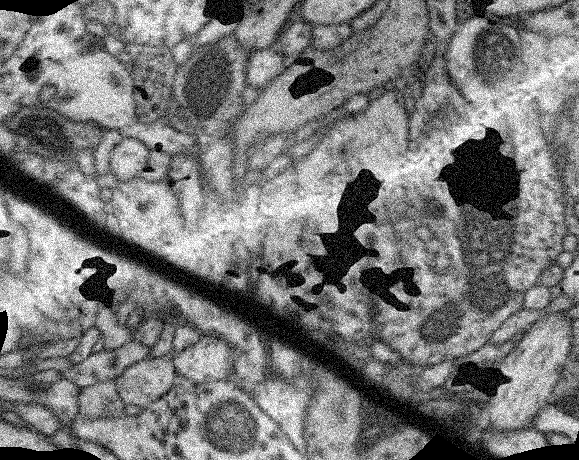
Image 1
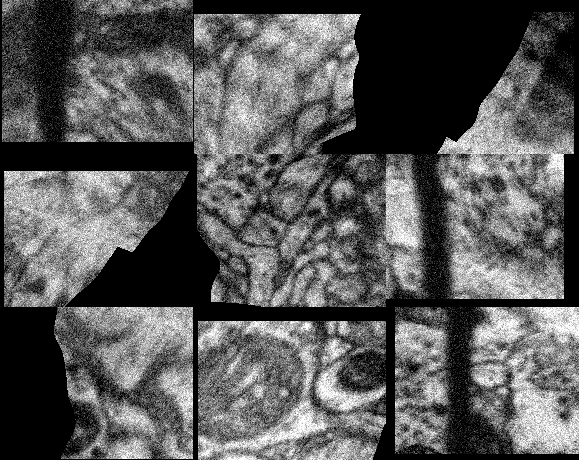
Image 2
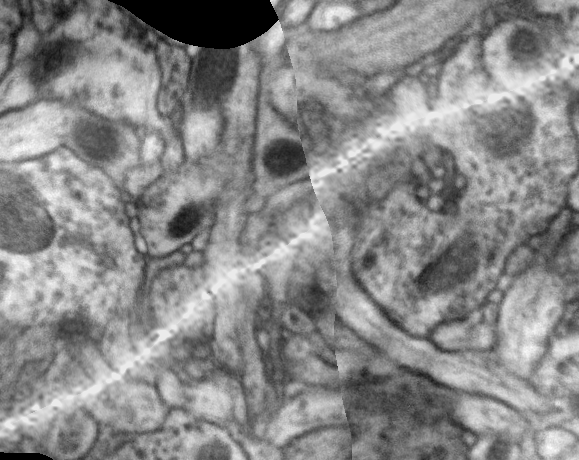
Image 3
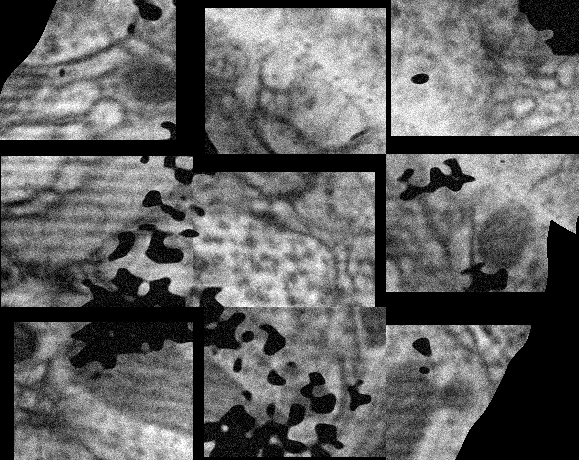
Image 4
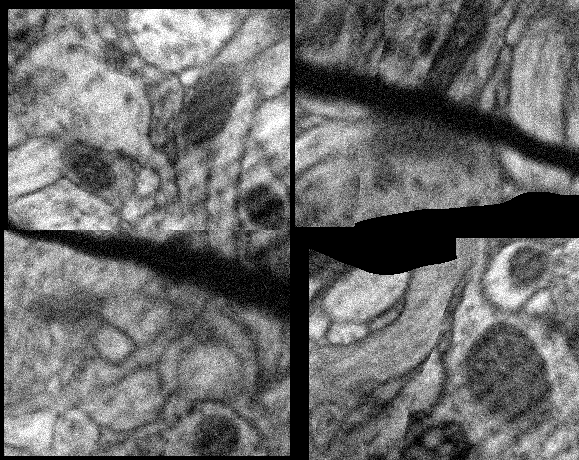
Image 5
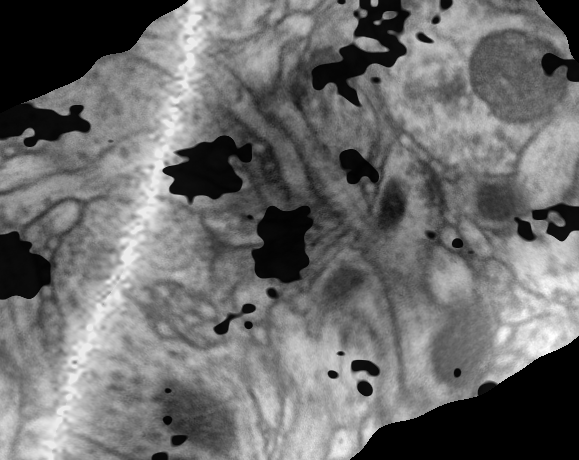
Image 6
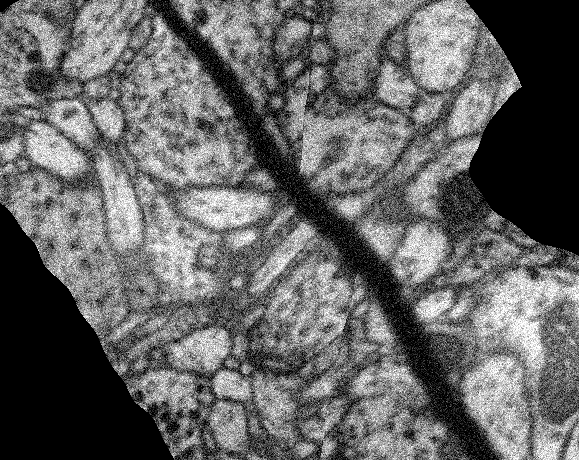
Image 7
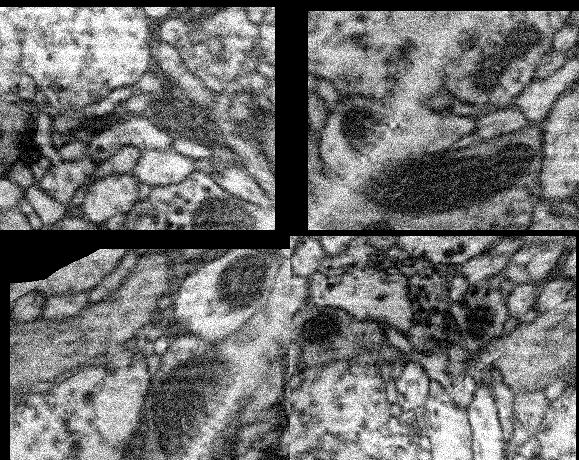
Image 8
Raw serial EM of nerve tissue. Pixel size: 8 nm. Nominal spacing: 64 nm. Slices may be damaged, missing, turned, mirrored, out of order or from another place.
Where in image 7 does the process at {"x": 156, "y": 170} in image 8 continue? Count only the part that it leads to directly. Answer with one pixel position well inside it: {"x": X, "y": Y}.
{"x": 205, "y": 351}

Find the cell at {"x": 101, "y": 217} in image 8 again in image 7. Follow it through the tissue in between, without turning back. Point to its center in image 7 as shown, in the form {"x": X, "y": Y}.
{"x": 227, "y": 421}

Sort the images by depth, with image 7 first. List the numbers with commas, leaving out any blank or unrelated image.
7, 6, 3, 5, 2, 1, 4, 8

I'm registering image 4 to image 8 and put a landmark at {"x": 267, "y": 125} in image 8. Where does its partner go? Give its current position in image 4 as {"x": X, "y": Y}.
{"x": 392, "y": 241}

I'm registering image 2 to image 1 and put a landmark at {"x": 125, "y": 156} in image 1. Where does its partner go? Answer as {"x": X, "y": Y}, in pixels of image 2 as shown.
{"x": 485, "y": 376}

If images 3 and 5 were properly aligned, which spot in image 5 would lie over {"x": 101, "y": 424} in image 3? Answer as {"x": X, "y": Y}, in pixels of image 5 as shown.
{"x": 102, "y": 425}

